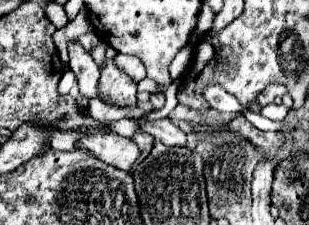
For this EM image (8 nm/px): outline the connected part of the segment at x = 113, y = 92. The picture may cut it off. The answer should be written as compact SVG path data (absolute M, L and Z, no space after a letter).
M108 48L106 66L100 70L100 98L104 104L112 106L136 106L136 82L112 64L114 54L116 52Z

